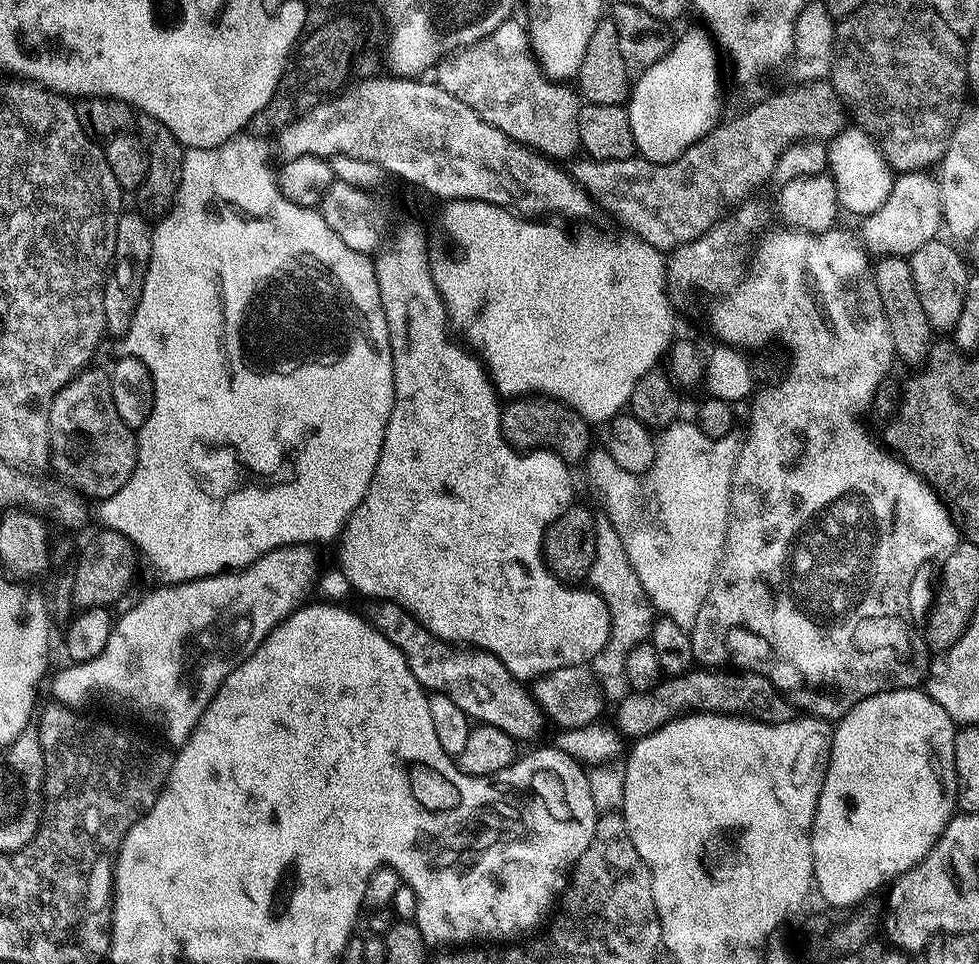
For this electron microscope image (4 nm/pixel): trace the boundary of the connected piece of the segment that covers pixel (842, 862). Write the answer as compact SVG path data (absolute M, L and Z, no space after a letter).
M895 688L893 692L879 692L862 702L858 702L839 720L835 721L832 734L830 762L826 770L826 778L822 782L822 790L818 794L818 806L812 823L812 857L814 858L814 888L825 901L825 905L833 908L851 908L869 899L871 892L880 887L891 885L901 874L908 872L938 842L938 838L946 830L953 816L957 815L956 806L956 767L954 766L954 738L958 728L953 724L950 714L930 698L927 691L920 688Z

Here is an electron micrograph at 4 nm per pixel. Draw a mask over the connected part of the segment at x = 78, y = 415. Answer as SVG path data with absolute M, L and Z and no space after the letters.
M89 366L54 398L48 419L48 452L52 456L53 473L75 484L83 493L88 491L102 501L118 494L134 474L136 465L136 432L118 414L114 406L112 377L97 366Z

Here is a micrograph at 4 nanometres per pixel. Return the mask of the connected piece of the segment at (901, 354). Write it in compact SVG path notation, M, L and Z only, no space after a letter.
M881 256L875 261L874 275L878 286L878 298L882 298L884 317L890 330L895 359L904 364L923 365L934 343L934 330L922 310L922 301L914 286L912 265L903 256Z

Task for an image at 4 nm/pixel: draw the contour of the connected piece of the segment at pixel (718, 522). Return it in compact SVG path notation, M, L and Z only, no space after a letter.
M673 422L655 437L654 443L656 457L651 467L642 473L627 472L622 466L618 466L618 462L614 462L614 458L606 450L600 450L600 452L596 452L596 450L589 451L586 457L588 480L592 483L593 490L600 495L600 504L604 507L601 508L603 515L607 516L608 521L614 526L614 530L618 530L618 538L622 538L622 546L626 546L626 558L630 558L630 566L634 566L634 574L638 574L638 582L642 582L642 590L646 590L653 609L663 619L673 620L678 622L678 626L691 629L692 623L698 618L698 610L702 610L702 602L708 597L712 580L716 577L717 568L720 567L720 559L724 557L724 543L726 542L726 530L728 529L728 499L732 493L732 471L740 453L741 441L732 434L715 440L712 437L707 437L695 422L689 422L689 424Z

